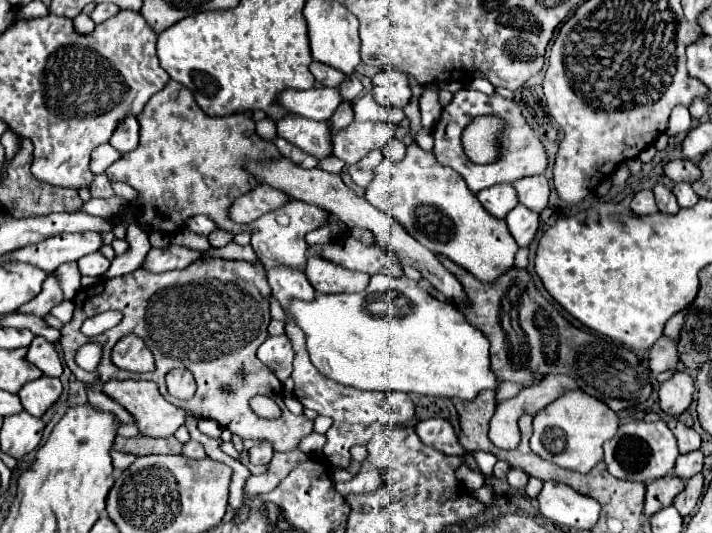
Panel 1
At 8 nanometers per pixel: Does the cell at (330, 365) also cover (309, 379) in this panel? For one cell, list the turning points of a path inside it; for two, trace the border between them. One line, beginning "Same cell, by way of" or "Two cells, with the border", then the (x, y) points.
Two cells, with the border (305, 335), (305, 348), (307, 348), (317, 372), (325, 375), (328, 379), (332, 379), (332, 381), (362, 390)

